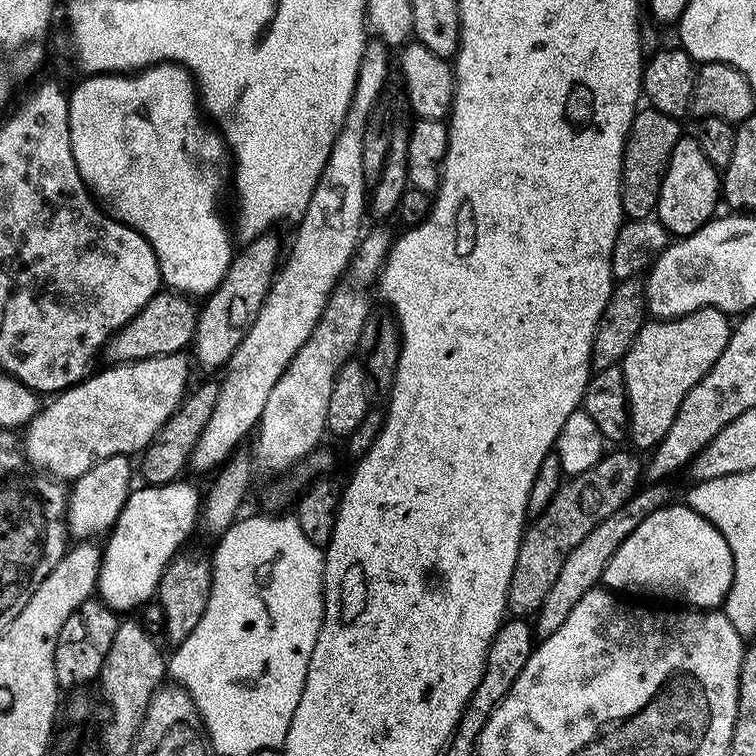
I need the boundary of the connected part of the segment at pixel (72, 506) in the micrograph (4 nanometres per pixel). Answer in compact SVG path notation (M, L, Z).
M111 456L105 460L98 460L95 466L86 470L86 474L82 474L71 485L68 492L66 523L69 533L77 541L84 542L89 538L100 538L112 531L134 484L132 462L127 456Z

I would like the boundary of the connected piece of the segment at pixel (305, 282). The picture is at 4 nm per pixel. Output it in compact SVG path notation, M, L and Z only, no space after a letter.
M379 42L369 43L364 49L344 128L338 134L334 150L318 178L318 186L306 206L306 214L295 225L296 237L292 240L292 249L289 252L287 249L279 265L266 302L262 302L262 310L258 310L258 318L254 318L254 326L250 326L246 338L242 338L242 346L234 350L222 369L224 377L218 380L218 403L214 405L214 414L210 414L210 422L206 422L206 430L202 430L192 451L191 471L211 473L219 469L239 449L236 447L244 435L259 425L274 382L282 378L294 354L298 354L306 338L310 338L332 289L341 283L348 265L352 263L352 255L362 235L360 223L364 216L366 220L362 134L366 130L366 118L381 99L380 91L388 80L388 52L389 49Z

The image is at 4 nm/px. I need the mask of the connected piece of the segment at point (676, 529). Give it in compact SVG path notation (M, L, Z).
M669 502L654 510L630 538L618 546L604 571L603 583L617 594L653 592L668 600L681 600L692 610L716 610L728 597L734 578L734 558L726 538L687 503Z

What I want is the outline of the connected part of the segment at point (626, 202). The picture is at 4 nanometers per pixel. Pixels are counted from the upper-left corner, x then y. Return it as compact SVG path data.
M644 106L637 111L624 143L624 174L620 177L622 210L628 220L647 220L655 213L662 178L668 169L674 142L682 134L681 121L660 113L654 107Z

